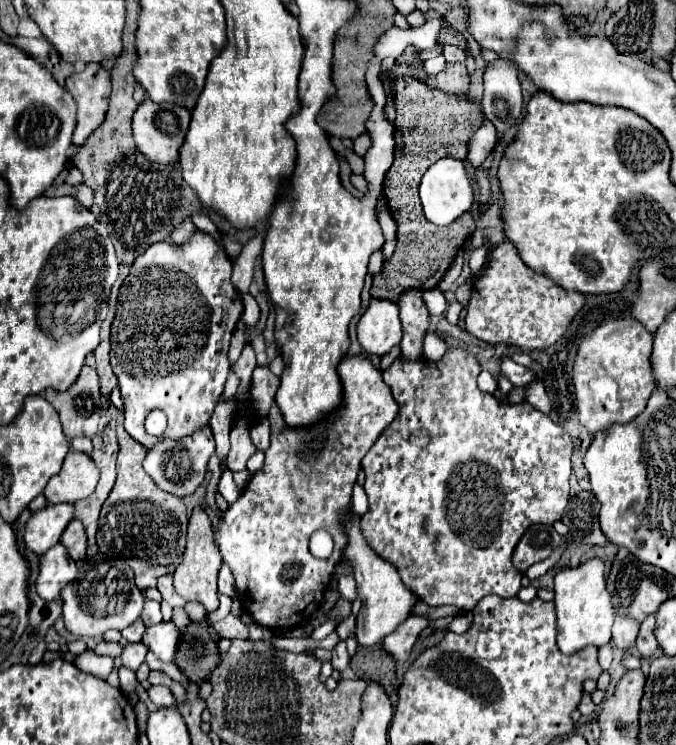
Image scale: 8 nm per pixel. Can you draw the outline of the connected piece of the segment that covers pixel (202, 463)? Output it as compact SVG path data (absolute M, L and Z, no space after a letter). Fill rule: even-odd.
M206 426L202 430L196 430L194 434L178 440L178 444L176 444L176 440L168 440L168 438L158 442L152 450L148 450L148 456L144 460L144 470L156 482L156 486L160 490L184 498L184 496L192 494L204 480L206 462L210 460L212 454L214 454L214 436L212 436L212 430Z

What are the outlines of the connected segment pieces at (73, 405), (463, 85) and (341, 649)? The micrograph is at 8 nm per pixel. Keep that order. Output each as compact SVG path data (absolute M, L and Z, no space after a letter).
M84 366L76 384L70 390L58 392L48 388L44 392L44 398L58 412L68 440L76 436L86 436L86 438L96 436L100 410L102 410L100 380L96 370Z
M454 64L448 66L442 74L430 78L424 74L422 68L410 68L410 66L396 66L394 74L404 74L410 72L412 76L420 78L424 84L428 84L428 88L438 88L444 90L446 94L456 94L456 96L466 96L468 88L470 88L470 78L468 78L468 70L462 64Z
M340 642L340 644L332 650L332 668L338 670L338 672L342 672L348 664L350 664L350 656L348 656L348 652L346 652L346 644Z

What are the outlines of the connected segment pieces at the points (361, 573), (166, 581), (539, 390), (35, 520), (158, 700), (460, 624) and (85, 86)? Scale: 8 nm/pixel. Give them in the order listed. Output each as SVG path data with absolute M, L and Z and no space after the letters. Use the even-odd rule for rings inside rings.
M352 510L344 512L340 516L340 526L348 538L348 544L342 550L340 562L336 564L334 578L338 580L340 576L346 574L346 570L352 572L352 576L356 580L356 592L362 602L362 612L358 614L358 620L356 620L356 638L358 638L358 644L372 648L372 646L380 644L382 638L386 638L392 630L396 630L396 626L400 626L400 622L404 622L408 616L412 616L412 608L418 604L418 596L412 594L412 590L408 590L404 586L396 566L392 566L388 560L380 558L380 554L376 554L368 546L368 540L364 538L364 534L360 530L358 514L354 514Z
M162 576L162 578L158 578L158 590L160 590L160 594L162 594L162 600L166 600L172 608L186 604L186 600L180 598L180 596L174 592L172 576Z
M530 382L528 384L528 390L526 390L526 400L536 408L540 410L542 414L550 414L552 412L552 404L550 404L550 398L542 386L542 382Z
M48 504L46 508L38 510L28 520L24 530L24 542L28 550L40 556L58 544L66 526L70 520L74 520L74 512L76 510L72 504Z
M152 686L148 690L148 696L150 700L156 704L156 706L162 706L162 708L168 708L168 706L174 706L176 700L174 700L174 694L168 686Z
M462 612L449 624L449 629L457 634L463 634L468 631L473 622L473 612Z
M86 64L82 72L66 78L66 90L78 104L78 126L74 132L74 144L80 146L106 118L112 80L102 64Z

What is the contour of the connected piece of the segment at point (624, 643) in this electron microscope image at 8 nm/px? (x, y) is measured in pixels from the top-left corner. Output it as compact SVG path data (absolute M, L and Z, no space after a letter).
M618 616L612 628L612 644L622 650L628 650L634 644L636 634L638 634L638 624L632 618Z

